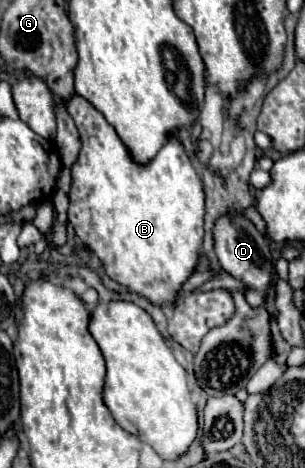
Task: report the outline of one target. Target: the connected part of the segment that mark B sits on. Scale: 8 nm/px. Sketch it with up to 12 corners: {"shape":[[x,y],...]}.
{"shape":[[74,94],[68,220],[114,282],[174,304],[204,190],[170,136],[138,164]]}

